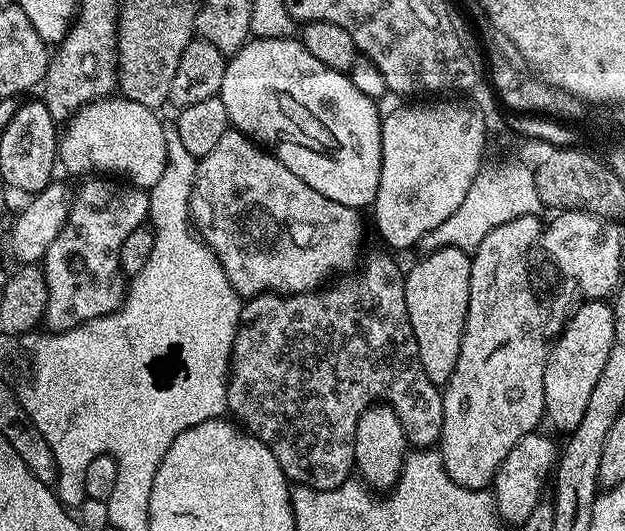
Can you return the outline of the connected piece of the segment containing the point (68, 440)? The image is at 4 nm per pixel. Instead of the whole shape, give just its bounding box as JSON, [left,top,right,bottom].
[18,122,242,510]

